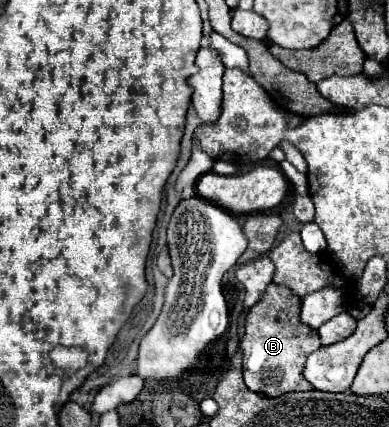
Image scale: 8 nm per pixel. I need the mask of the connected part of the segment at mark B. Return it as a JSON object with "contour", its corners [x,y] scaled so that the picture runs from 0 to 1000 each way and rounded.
{"contour":[[[699,660],[679,698],[643,721],[617,820],[627,824],[627,895],[648,918],[704,932],[735,918],[802,913],[797,895],[776,885],[776,862],[792,829],[823,815],[823,787],[817,773],[771,754],[771,707],[746,674]]]}

